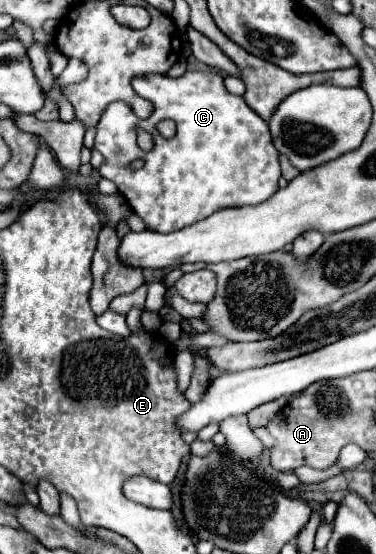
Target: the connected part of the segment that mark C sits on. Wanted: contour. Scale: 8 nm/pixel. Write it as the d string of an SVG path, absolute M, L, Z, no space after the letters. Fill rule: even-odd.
M185 72L179 78L163 74L135 76L131 82L133 90L153 104L153 114L147 120L139 120L125 102L113 102L101 114L97 124L95 148L103 154L105 162L97 168L101 178L117 184L121 196L129 202L133 212L145 220L145 224L155 232L175 232L193 222L199 222L219 208L261 204L277 190L277 180L281 176L279 152L275 150L269 134L267 122L257 116L241 96L227 92L223 78L215 72ZM169 118L177 124L177 134L173 138L163 138L155 124ZM137 128L143 128L153 136L153 150L143 152L137 146ZM143 160L143 168L133 170L131 162Z

